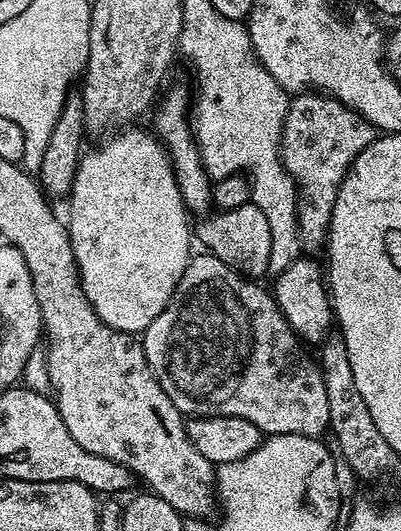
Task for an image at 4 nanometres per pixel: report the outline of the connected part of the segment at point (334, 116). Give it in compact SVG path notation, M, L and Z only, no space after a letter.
M317 90L295 95L282 127L280 155L298 187L298 236L303 249L321 249L328 239L336 194L356 158L376 138L376 130L360 113Z

